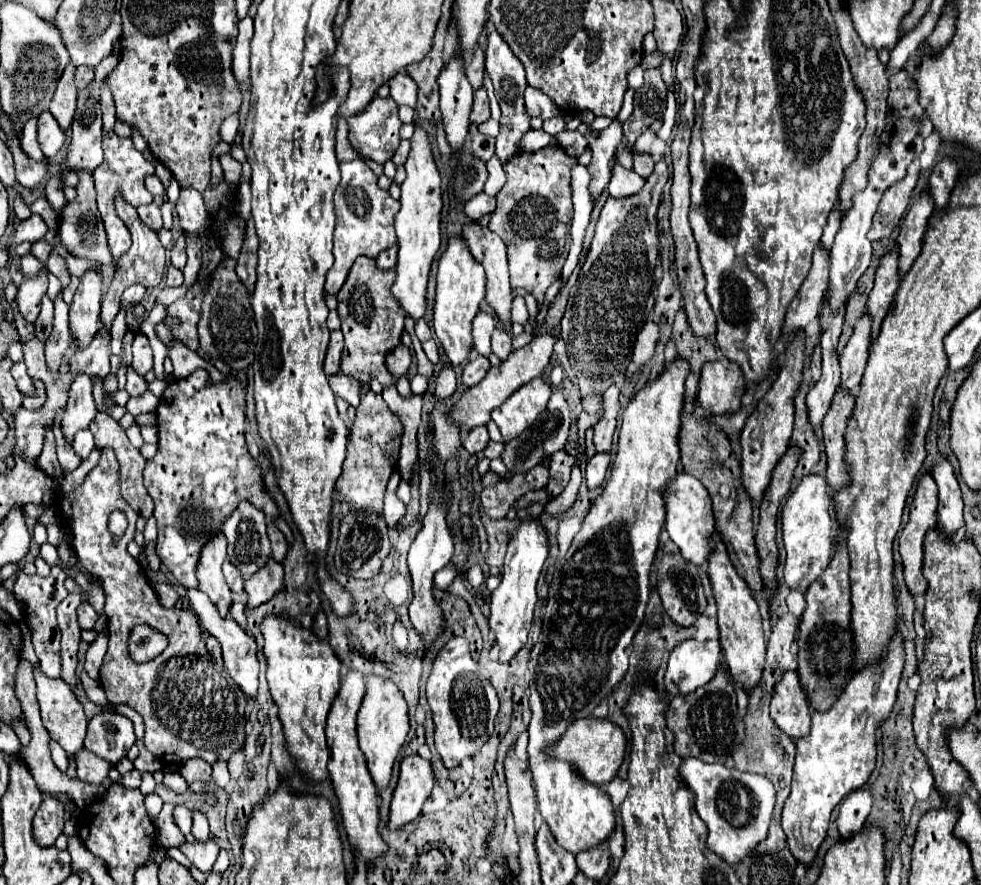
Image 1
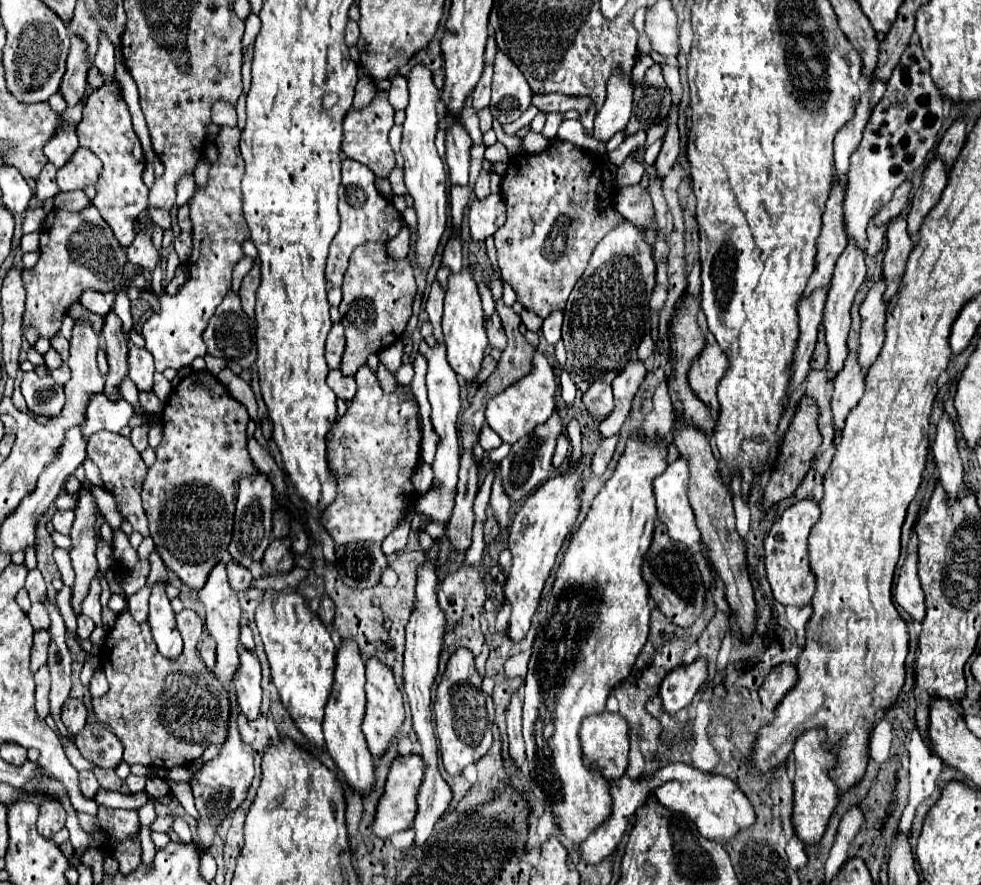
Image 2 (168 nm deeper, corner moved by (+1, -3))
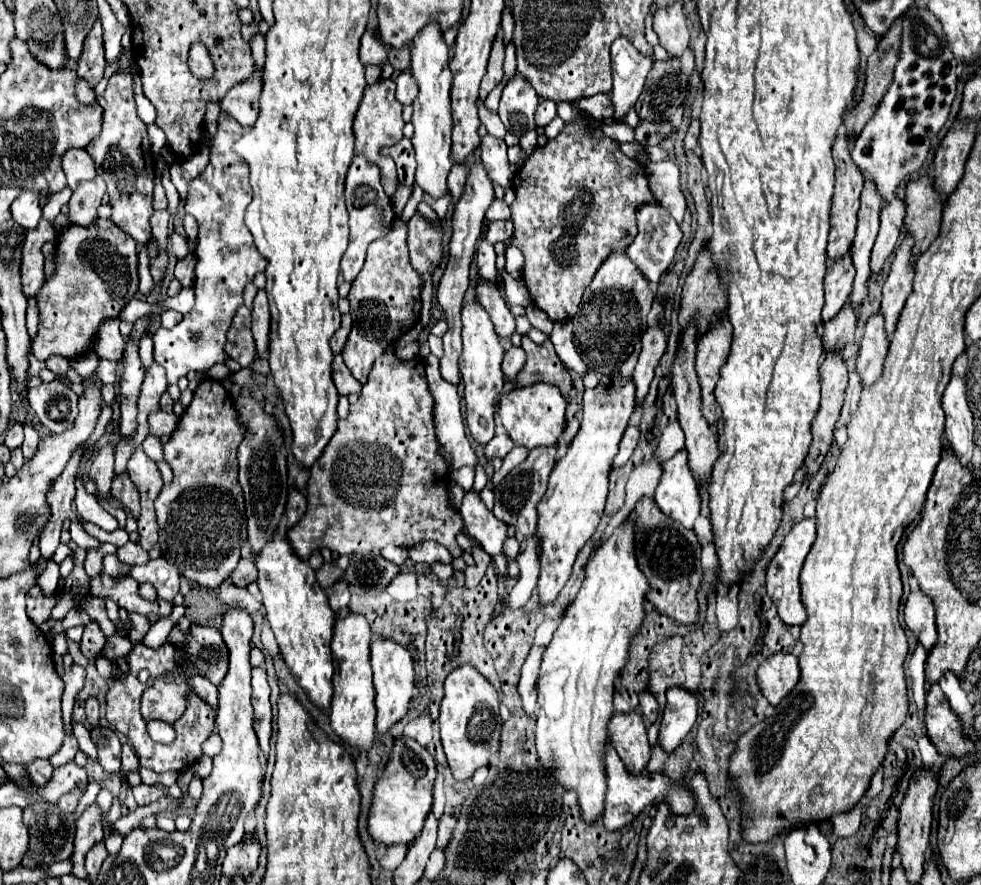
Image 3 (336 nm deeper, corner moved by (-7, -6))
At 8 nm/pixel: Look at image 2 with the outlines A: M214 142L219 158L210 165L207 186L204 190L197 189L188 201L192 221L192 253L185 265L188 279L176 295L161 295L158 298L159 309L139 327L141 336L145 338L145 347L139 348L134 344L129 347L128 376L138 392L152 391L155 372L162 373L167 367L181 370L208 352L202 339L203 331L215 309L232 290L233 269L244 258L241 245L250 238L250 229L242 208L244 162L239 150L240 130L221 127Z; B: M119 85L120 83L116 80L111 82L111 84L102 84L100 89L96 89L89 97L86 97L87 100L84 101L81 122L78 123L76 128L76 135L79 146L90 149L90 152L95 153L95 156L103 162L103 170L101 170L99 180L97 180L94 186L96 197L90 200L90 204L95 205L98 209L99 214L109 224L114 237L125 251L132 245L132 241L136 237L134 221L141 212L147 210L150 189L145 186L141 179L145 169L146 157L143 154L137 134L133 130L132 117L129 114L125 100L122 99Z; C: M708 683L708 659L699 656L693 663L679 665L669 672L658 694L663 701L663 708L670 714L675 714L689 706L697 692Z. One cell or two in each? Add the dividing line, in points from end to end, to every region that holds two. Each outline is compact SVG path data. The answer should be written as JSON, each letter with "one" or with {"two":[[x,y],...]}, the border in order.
{"A":{"two":[[144,347],[153,358],[156,371]]},"B":"one","C":"one"}

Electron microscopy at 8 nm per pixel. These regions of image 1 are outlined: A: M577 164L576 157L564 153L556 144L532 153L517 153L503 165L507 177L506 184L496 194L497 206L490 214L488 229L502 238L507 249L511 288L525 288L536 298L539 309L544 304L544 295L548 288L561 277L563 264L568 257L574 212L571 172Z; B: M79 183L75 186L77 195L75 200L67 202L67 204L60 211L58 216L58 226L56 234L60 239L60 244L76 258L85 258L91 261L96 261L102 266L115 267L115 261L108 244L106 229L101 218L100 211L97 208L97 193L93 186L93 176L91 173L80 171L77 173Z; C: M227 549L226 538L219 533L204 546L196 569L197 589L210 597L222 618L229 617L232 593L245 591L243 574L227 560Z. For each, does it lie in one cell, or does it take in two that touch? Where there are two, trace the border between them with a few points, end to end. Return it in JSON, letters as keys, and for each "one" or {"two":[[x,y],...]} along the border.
{"A":"one","B":"one","C":{"two":[[226,558],[222,562],[222,573],[227,585],[233,592]]}}

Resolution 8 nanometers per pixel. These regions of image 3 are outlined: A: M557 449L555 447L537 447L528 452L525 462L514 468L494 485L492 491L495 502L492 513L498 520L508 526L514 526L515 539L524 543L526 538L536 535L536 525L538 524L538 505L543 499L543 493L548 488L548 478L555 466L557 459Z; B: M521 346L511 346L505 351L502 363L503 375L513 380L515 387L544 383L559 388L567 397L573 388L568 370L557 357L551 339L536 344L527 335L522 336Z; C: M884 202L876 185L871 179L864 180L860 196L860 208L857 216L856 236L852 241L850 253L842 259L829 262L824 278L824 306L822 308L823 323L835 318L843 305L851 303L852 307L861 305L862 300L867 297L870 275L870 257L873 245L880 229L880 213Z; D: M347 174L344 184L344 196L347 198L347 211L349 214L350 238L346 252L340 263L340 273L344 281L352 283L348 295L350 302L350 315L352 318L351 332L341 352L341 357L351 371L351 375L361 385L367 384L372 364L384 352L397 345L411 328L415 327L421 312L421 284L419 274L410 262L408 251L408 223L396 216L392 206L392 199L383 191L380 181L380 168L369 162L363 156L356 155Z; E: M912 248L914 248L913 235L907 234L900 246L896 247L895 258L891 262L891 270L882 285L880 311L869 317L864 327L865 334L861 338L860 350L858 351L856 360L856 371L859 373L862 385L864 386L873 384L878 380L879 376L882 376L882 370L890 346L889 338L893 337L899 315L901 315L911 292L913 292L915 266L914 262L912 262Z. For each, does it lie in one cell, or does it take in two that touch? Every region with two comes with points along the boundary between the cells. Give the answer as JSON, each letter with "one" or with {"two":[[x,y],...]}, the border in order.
{"A":"one","B":{"two":[[521,346],[525,354],[525,361],[514,380]]},"C":{"two":[[850,252],[855,274],[847,299],[848,302]]},"D":{"two":[[396,216],[390,226],[390,230],[375,239],[367,247],[363,265],[352,282]]},"E":{"two":[[881,310],[884,330],[889,337]]}}

